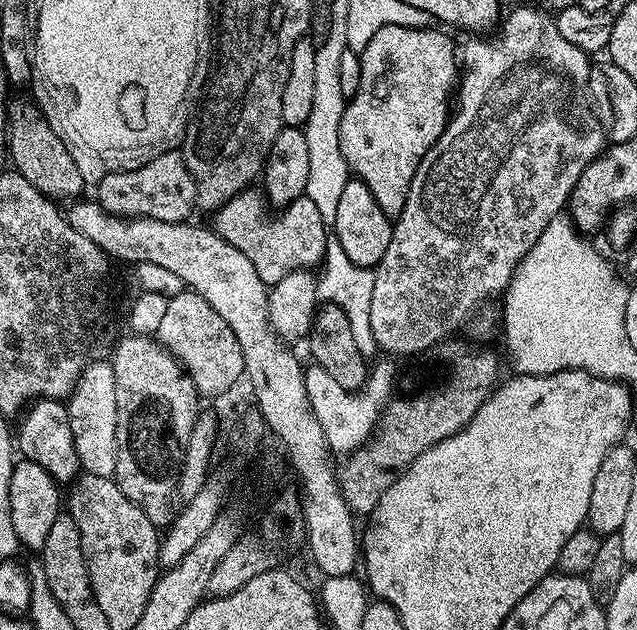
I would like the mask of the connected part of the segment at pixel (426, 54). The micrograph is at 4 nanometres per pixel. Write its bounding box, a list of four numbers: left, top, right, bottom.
[339,24,461,217]

